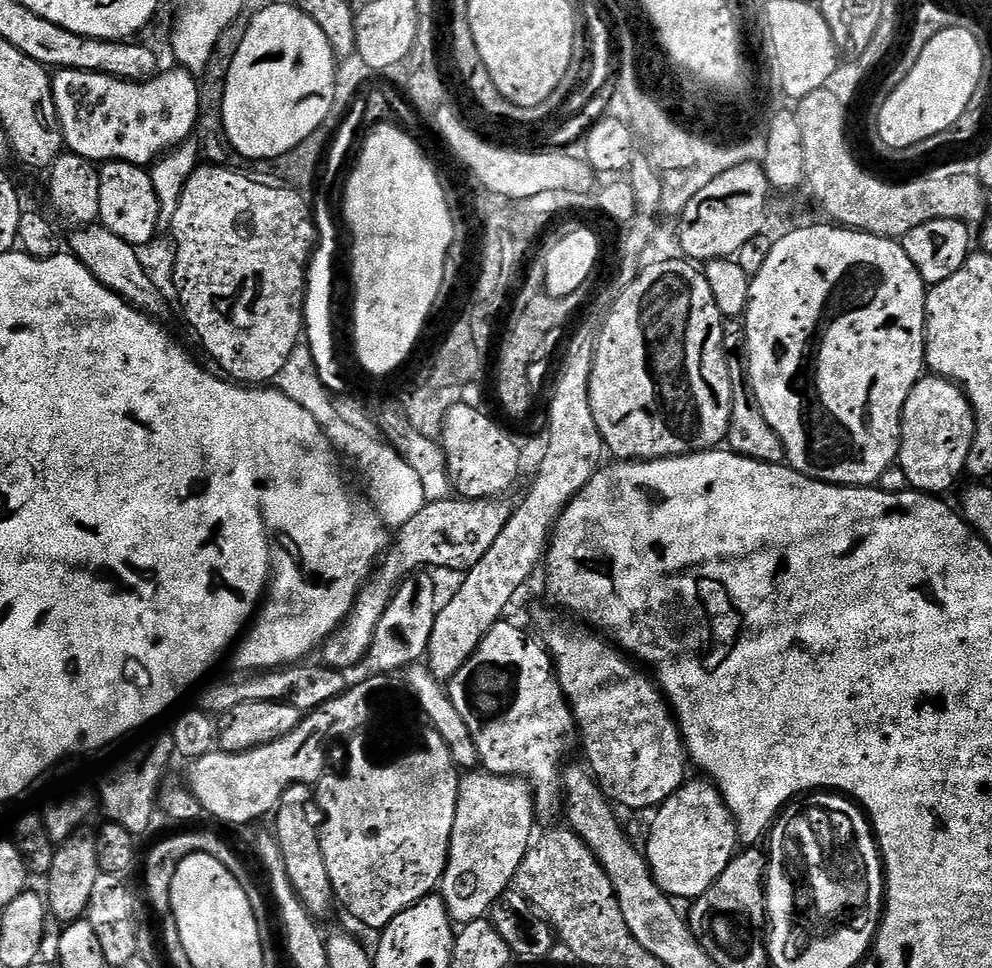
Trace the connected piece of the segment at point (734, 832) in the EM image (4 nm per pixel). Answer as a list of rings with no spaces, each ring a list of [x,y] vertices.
[[[689,779],[668,801],[655,809],[653,816],[656,817],[653,818],[652,829],[648,832],[646,859],[652,870],[652,877],[667,896],[677,901],[692,902],[705,894],[734,859],[740,844],[739,828],[728,804],[724,801],[724,796],[711,781],[699,779]]]

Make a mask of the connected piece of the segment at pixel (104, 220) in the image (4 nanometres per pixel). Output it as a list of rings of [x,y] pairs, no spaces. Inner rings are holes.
[[[107,161],[100,170],[99,223],[133,246],[147,245],[159,231],[159,200],[151,175],[139,165]]]

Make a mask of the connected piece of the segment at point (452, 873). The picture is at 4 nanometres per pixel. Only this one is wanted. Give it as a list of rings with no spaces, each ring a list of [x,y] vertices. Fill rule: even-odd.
[[[480,770],[460,778],[460,797],[454,814],[454,830],[450,834],[448,864],[444,867],[444,879],[438,885],[449,916],[460,926],[485,919],[504,893],[513,887],[518,866],[522,866],[524,855],[534,840],[532,827],[538,824],[536,801],[527,783],[517,783],[516,796],[492,796],[492,783],[493,777]]]

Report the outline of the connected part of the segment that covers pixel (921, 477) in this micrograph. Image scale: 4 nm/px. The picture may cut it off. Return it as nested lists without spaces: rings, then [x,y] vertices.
[[[935,374],[925,375],[912,387],[912,393],[904,403],[904,413],[900,415],[900,455],[898,467],[904,471],[909,485],[917,492],[944,494],[948,487],[965,471],[968,452],[972,449],[972,437],[976,421],[972,405],[968,403],[963,388],[951,380]]]

